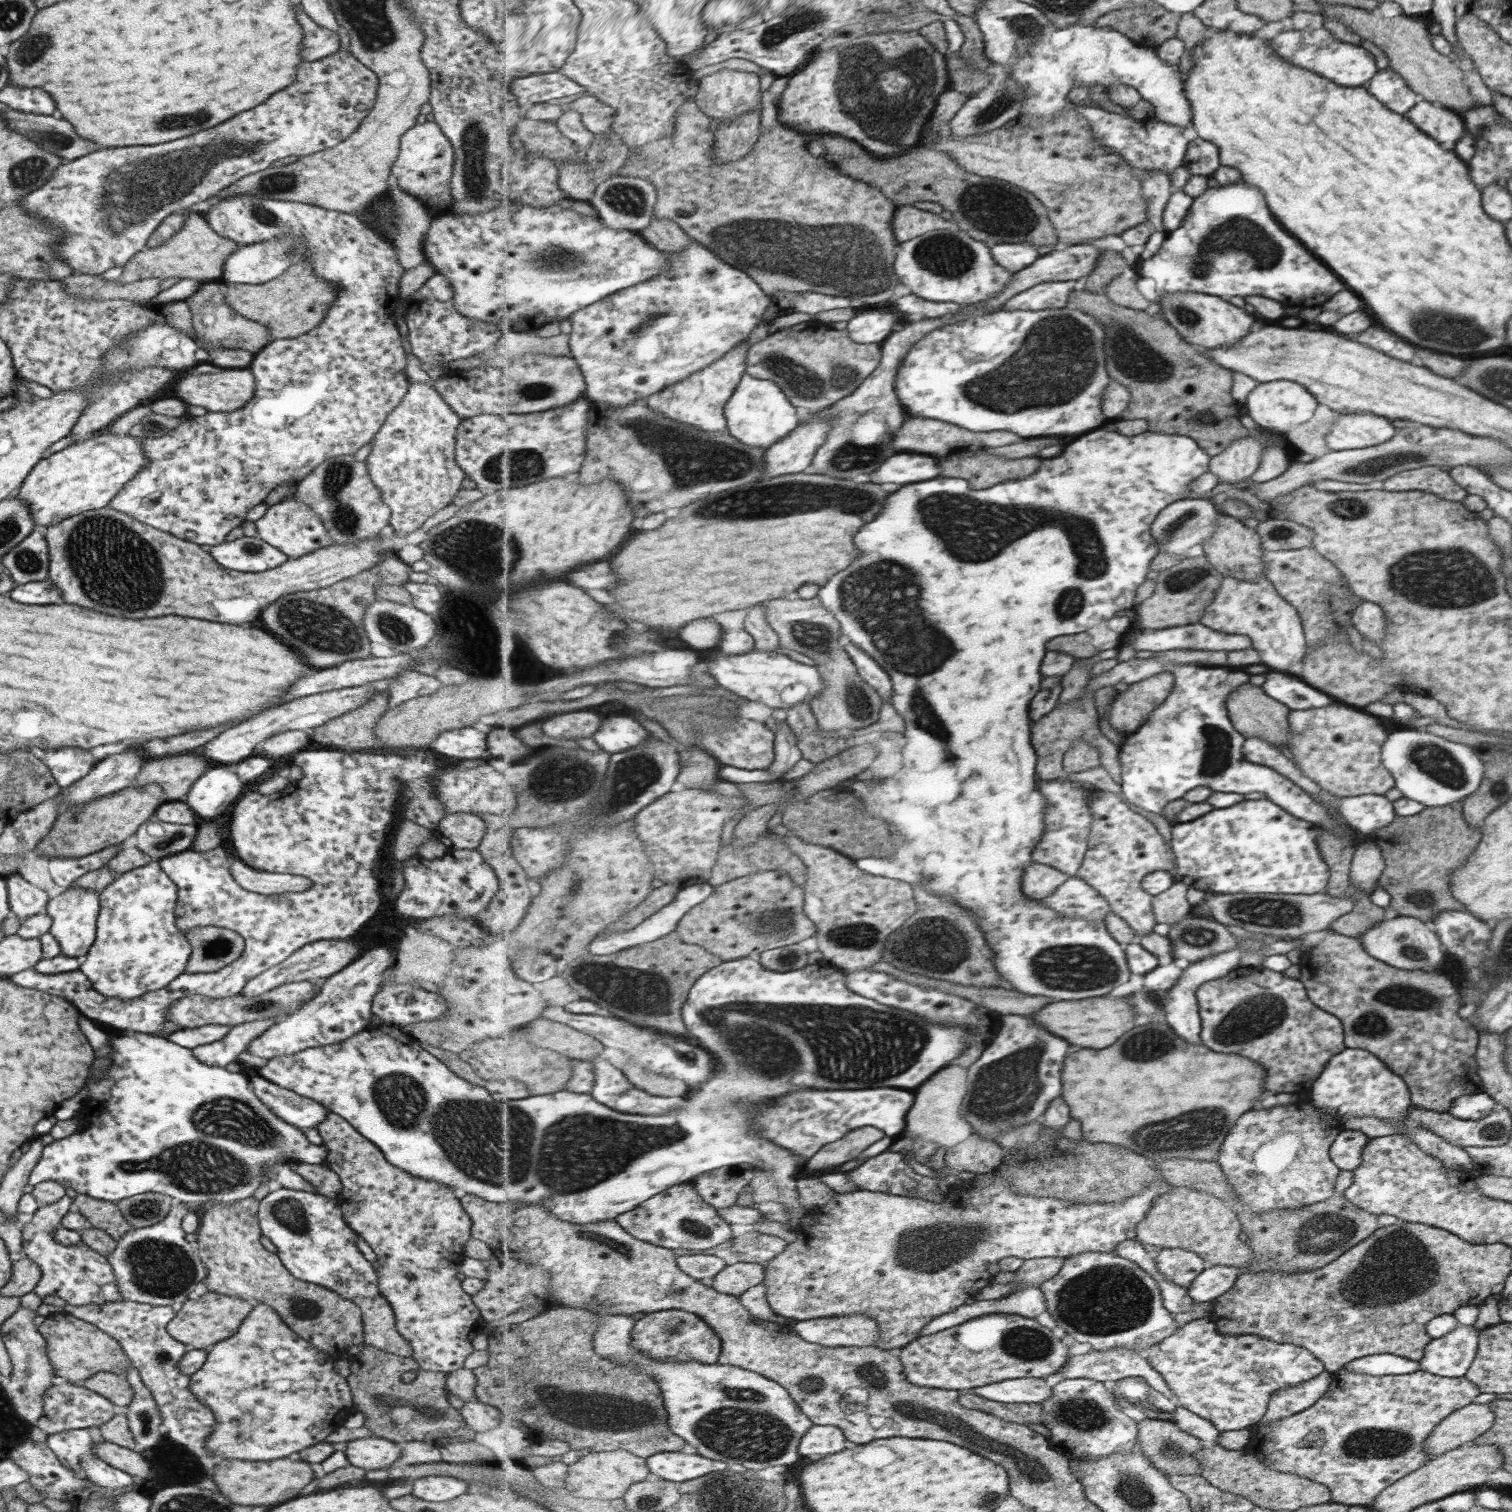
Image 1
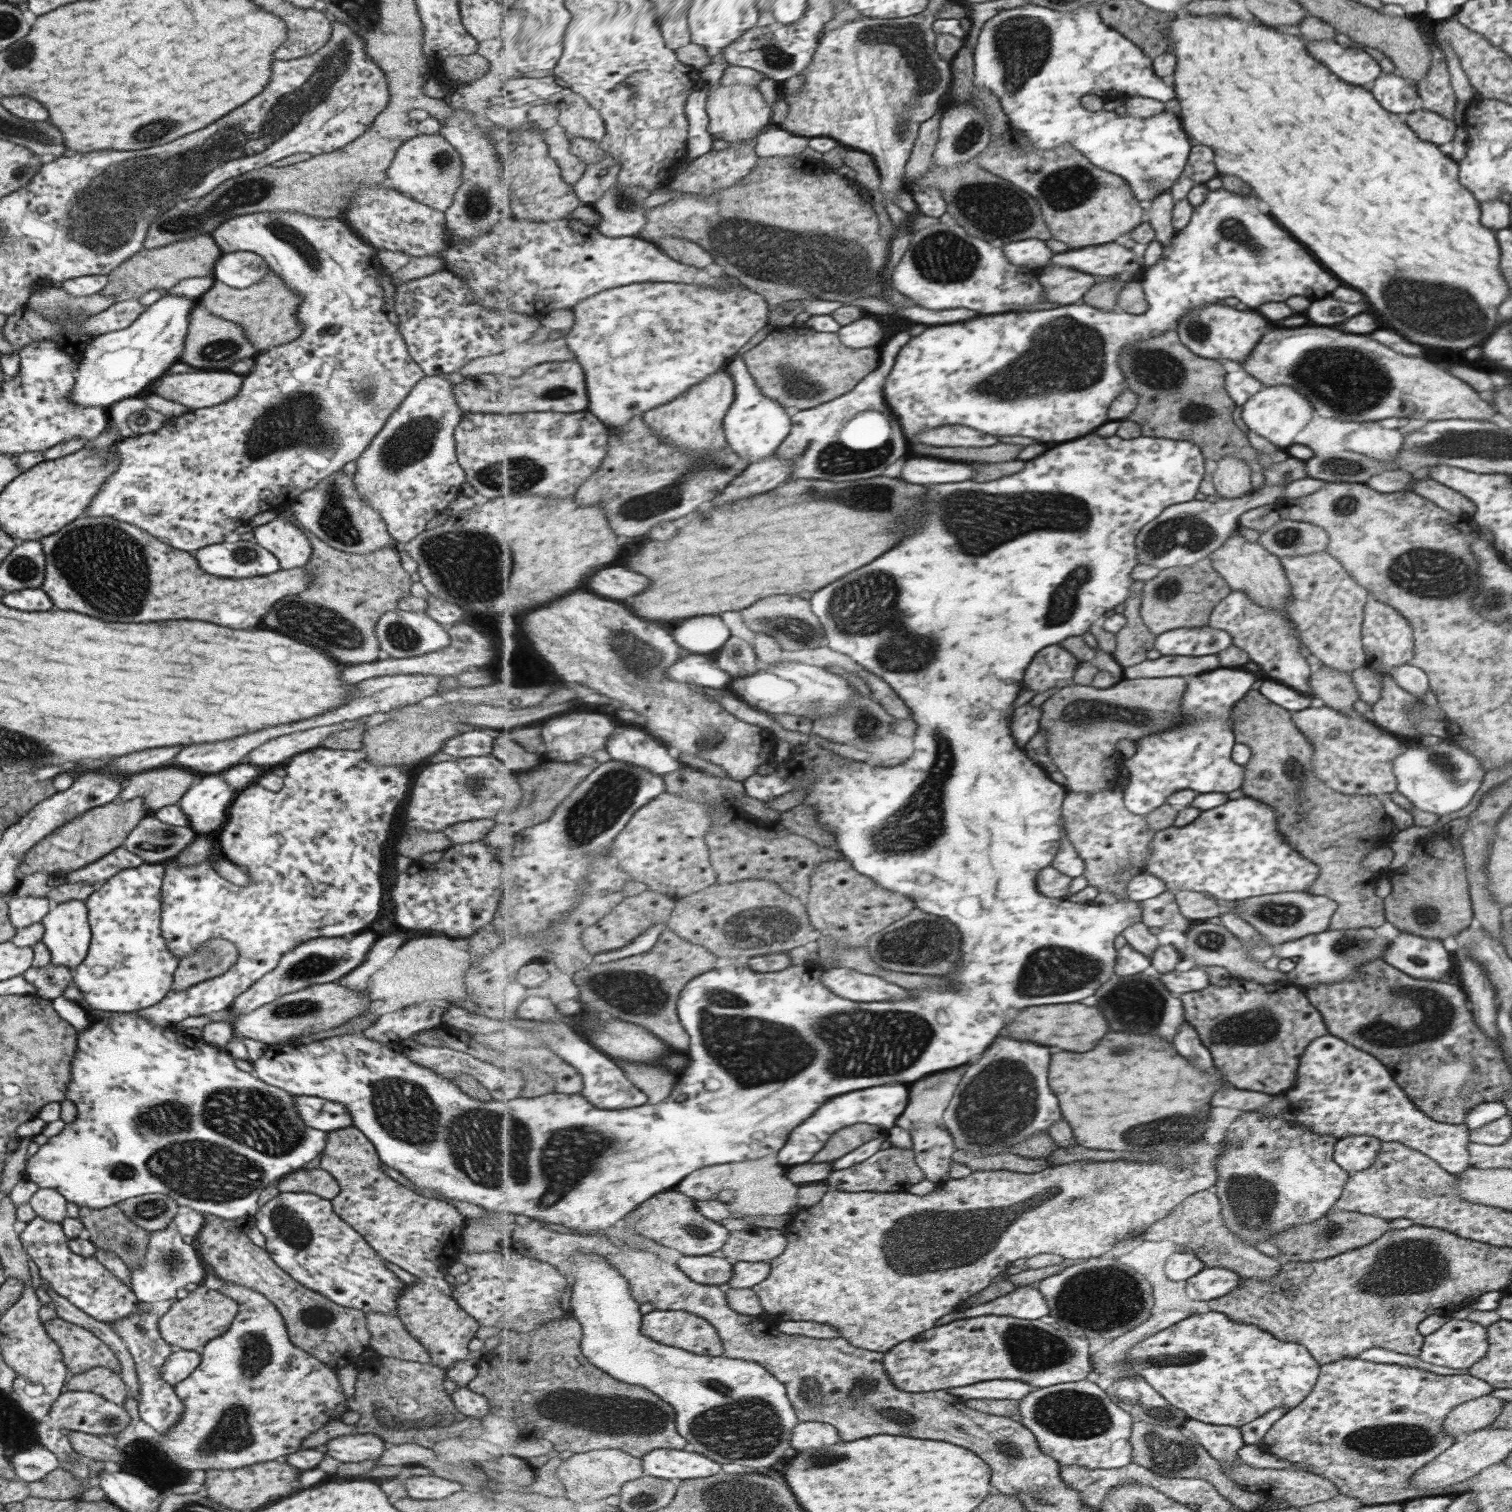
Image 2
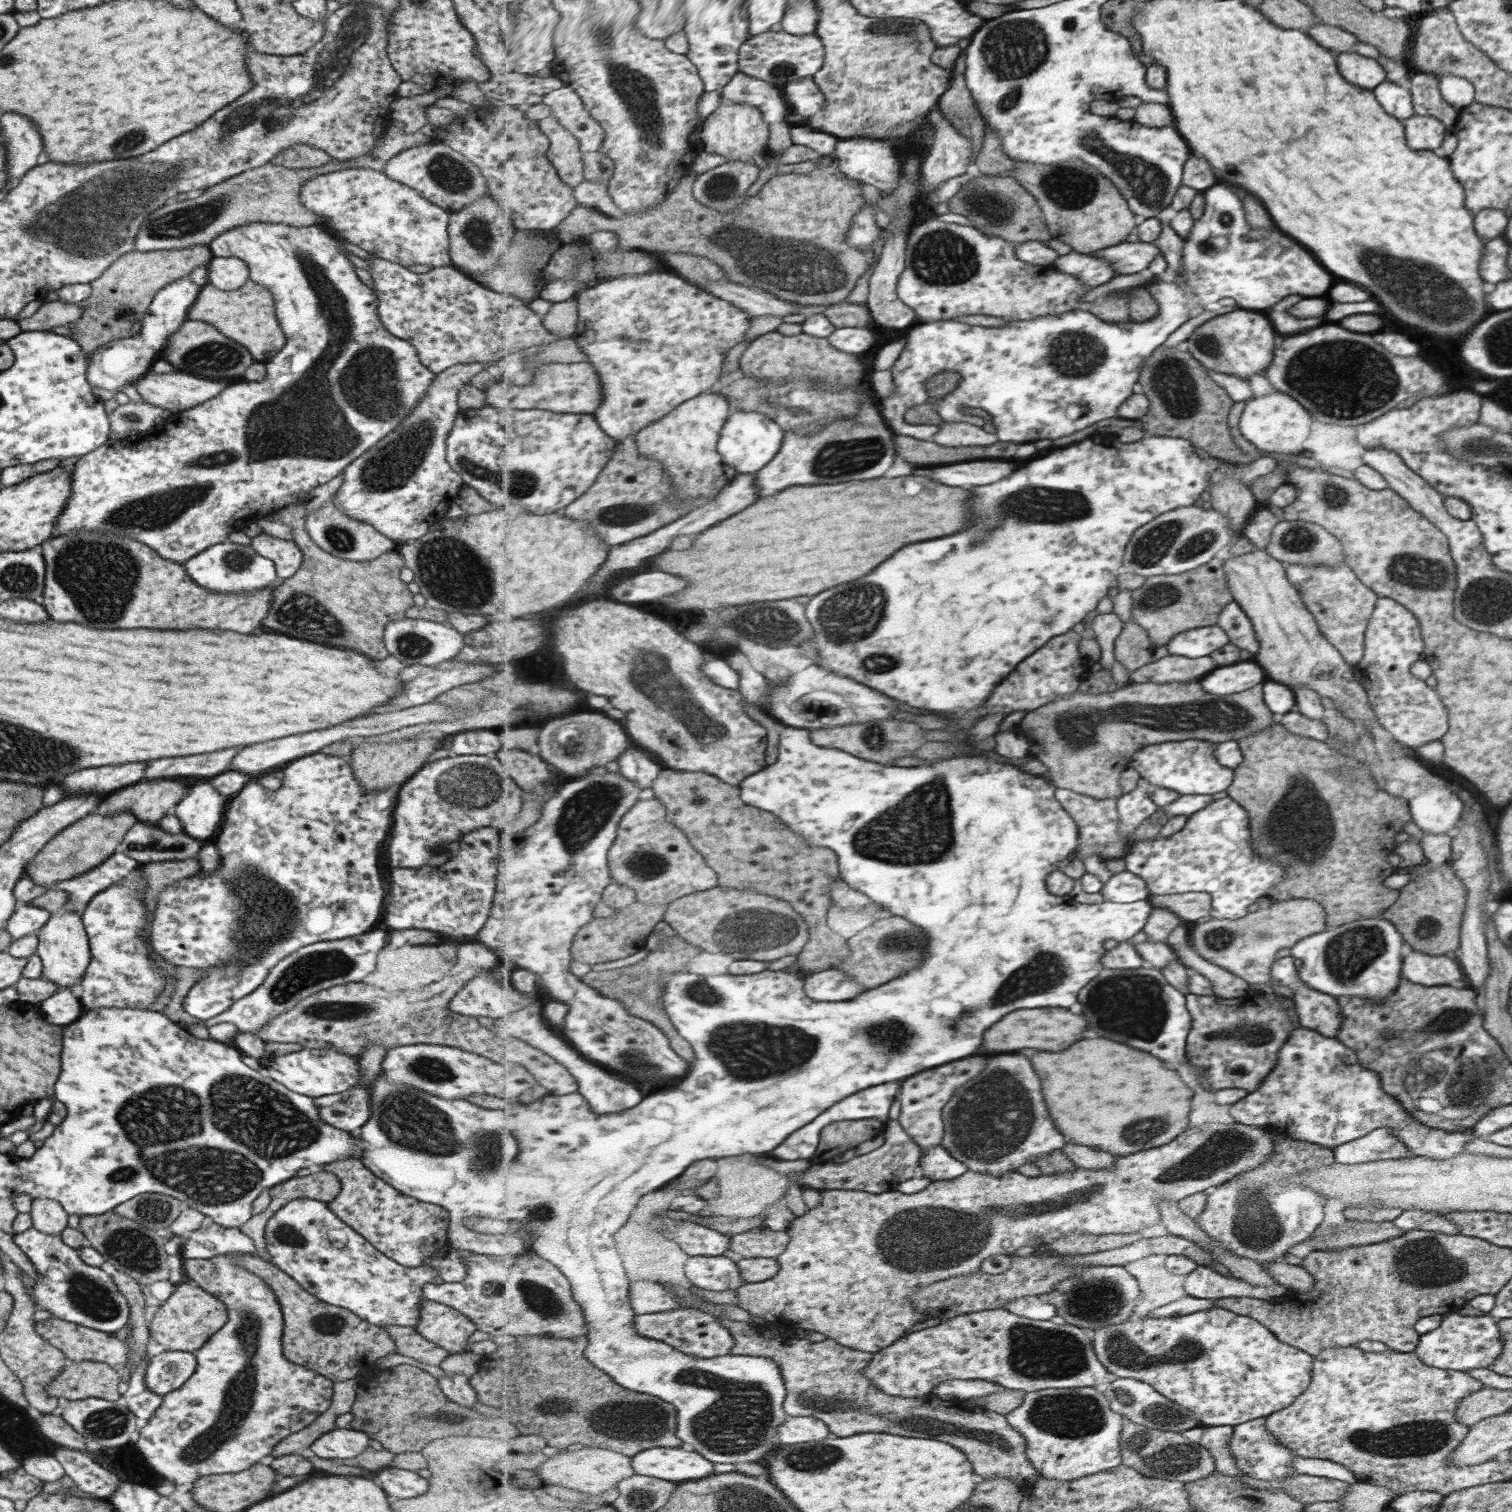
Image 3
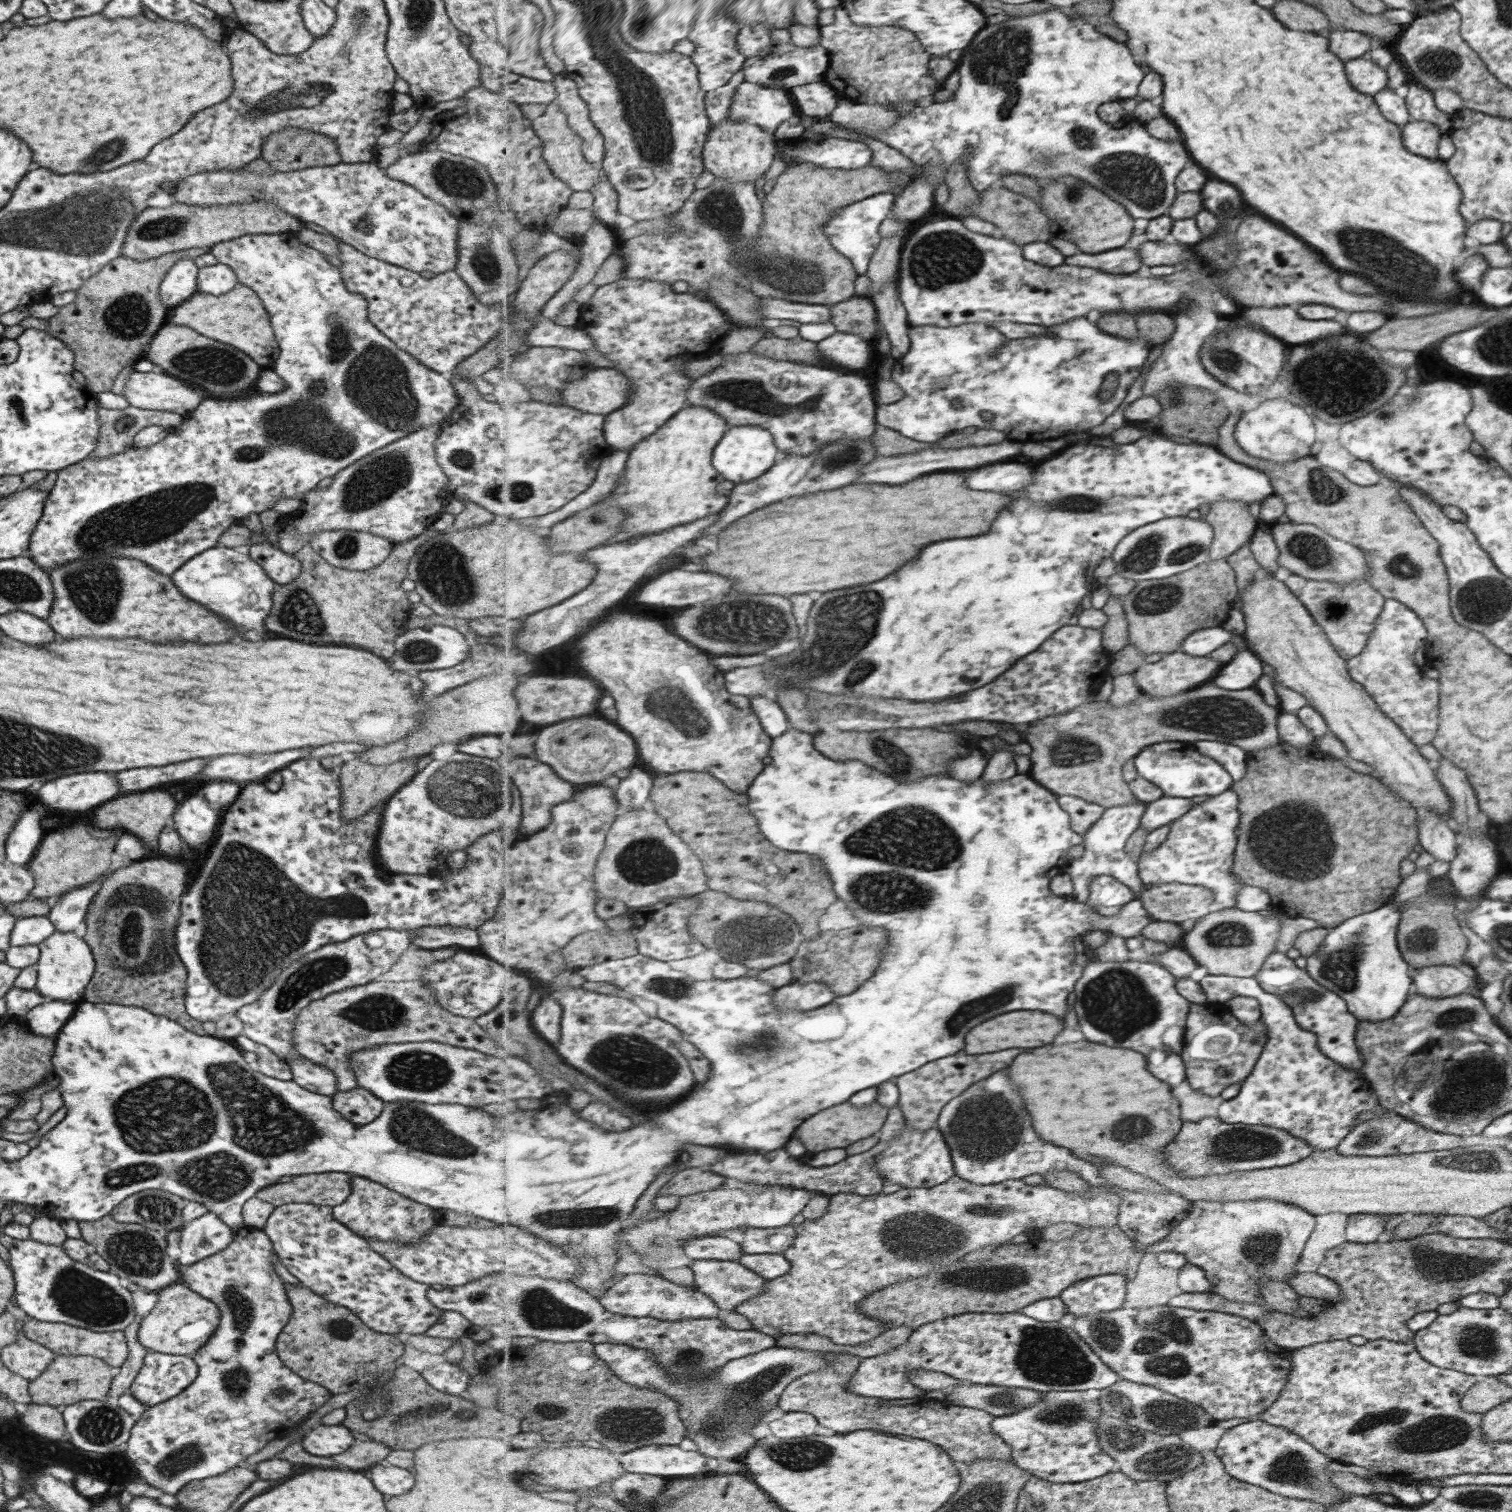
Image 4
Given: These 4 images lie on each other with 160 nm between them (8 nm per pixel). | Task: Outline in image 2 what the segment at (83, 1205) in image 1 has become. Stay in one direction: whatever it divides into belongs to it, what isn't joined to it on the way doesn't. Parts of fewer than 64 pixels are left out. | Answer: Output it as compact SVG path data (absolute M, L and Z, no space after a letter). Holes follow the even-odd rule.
M115 1205L102 1209L79 1207L77 1218L89 1233L88 1240L94 1244L95 1248L113 1251L126 1264L127 1268L140 1267L150 1233L133 1225Z

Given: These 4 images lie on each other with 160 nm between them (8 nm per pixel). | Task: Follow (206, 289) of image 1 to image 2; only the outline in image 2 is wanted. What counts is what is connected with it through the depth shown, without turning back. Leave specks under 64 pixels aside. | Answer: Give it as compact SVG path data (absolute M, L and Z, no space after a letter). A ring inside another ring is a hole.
M196 300L189 311L186 337L179 361L195 369L201 369L201 371L225 371L225 368L229 368L233 362L241 360L241 358L258 356L256 348L249 344L249 340L245 336L244 330L241 330L238 324L225 322L223 318L203 309ZM207 340L211 340L211 342L207 342Z

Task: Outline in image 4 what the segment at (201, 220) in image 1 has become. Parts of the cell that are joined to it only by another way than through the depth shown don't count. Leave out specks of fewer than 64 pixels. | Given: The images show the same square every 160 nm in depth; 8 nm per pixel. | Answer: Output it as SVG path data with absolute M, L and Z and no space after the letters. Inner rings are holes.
M209 247L187 248L184 251L165 253L157 258L150 258L141 262L133 262L132 258L119 255L103 266L99 272L89 277L77 290L73 302L59 307L57 314L47 319L49 333L58 341L64 342L73 352L74 370L83 374L92 395L101 391L109 391L117 373L131 358L145 350L145 346L152 336L165 322L167 310L162 306L159 298L159 285L165 273L173 263L181 258L195 258L210 253Z

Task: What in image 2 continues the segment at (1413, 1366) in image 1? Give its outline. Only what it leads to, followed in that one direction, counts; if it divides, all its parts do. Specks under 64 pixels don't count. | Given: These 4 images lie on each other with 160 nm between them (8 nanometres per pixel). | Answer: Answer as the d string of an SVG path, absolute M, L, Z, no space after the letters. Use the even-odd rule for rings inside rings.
M1368 1348L1360 1352L1357 1356L1367 1362L1377 1362L1381 1364L1400 1364L1401 1366L1416 1366L1421 1371L1439 1374L1439 1376L1457 1376L1457 1374L1468 1374L1468 1369L1449 1369L1445 1366L1435 1366L1434 1364L1423 1362L1419 1356L1407 1356L1398 1352L1391 1352L1384 1348Z

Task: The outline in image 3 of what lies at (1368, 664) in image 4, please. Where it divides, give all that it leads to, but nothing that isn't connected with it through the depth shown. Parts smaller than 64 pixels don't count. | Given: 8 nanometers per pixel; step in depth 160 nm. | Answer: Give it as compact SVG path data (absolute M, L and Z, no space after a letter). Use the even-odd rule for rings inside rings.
M1379 596L1374 608L1364 631L1363 660L1353 669L1355 679L1368 691L1368 702L1375 711L1376 722L1391 734L1392 740L1411 750L1431 740L1440 740L1447 730L1447 712L1439 702L1439 696L1429 694L1431 688L1409 673L1409 667L1424 652L1417 628L1419 620L1391 598Z

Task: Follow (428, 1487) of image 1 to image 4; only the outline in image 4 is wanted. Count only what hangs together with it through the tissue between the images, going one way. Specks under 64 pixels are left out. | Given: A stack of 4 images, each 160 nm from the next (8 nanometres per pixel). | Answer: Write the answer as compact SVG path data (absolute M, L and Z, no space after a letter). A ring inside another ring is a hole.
M384 1463L375 1464L370 1470L363 1472L373 1486L387 1496L399 1496L411 1490L414 1484L414 1474L410 1474L406 1469Z

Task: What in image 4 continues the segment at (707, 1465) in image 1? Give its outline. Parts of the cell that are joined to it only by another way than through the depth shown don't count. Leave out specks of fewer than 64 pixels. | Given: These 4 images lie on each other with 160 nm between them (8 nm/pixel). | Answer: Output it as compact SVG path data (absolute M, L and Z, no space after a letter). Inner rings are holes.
M675 1445L642 1446L620 1454L627 1472L652 1474L666 1479L685 1478L707 1472L707 1458L697 1451L683 1450Z

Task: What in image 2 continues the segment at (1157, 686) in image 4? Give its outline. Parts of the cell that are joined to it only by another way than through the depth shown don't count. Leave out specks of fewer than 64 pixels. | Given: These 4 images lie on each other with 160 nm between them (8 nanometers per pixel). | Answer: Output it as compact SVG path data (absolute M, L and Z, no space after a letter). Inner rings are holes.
M1167 656L1154 660L1144 660L1132 667L1123 669L1123 677L1126 679L1141 680L1143 678L1167 678L1171 676L1191 676L1205 670L1217 668L1217 656Z

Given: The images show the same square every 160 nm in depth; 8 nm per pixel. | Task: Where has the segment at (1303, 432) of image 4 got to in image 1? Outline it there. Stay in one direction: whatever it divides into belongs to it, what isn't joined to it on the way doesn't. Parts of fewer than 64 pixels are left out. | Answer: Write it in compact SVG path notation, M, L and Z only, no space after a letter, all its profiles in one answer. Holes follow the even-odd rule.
M1271 381L1258 383L1244 400L1246 415L1261 429L1271 430L1284 436L1285 432L1301 424L1313 415L1318 403L1316 397L1300 383L1291 381Z

